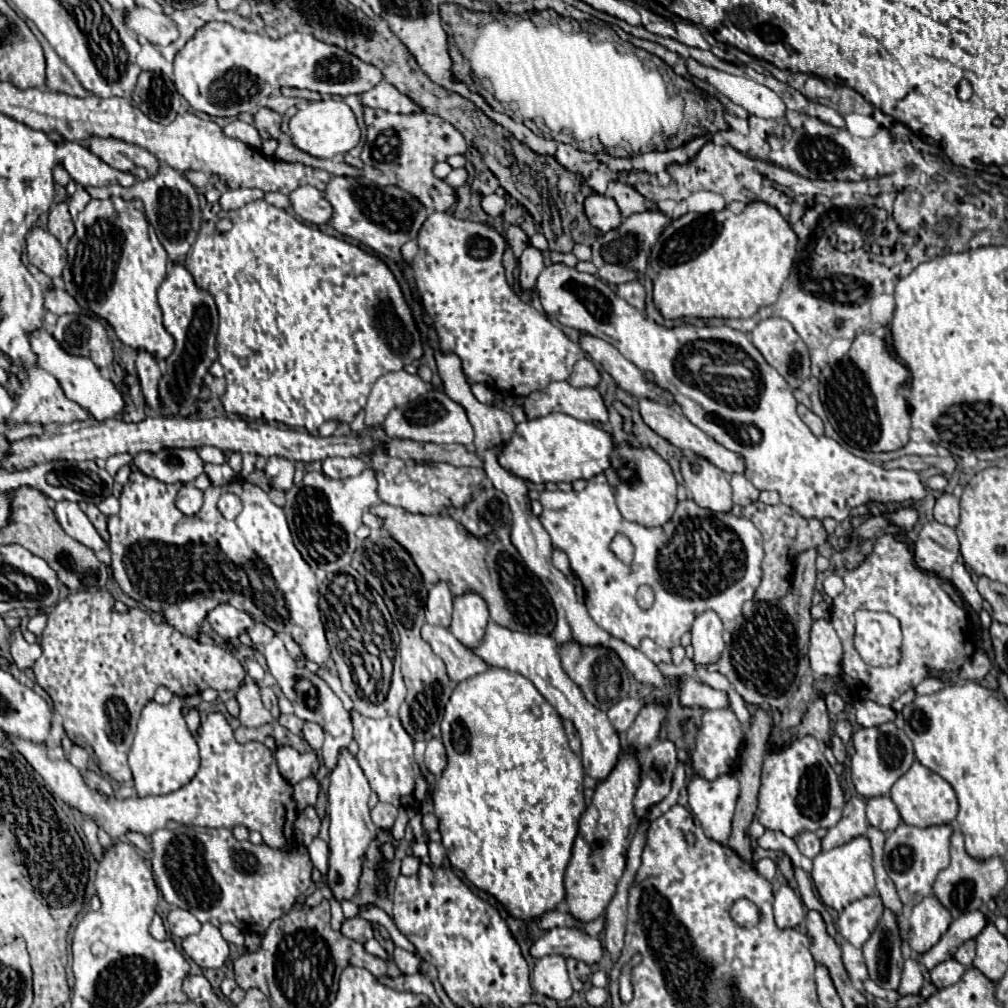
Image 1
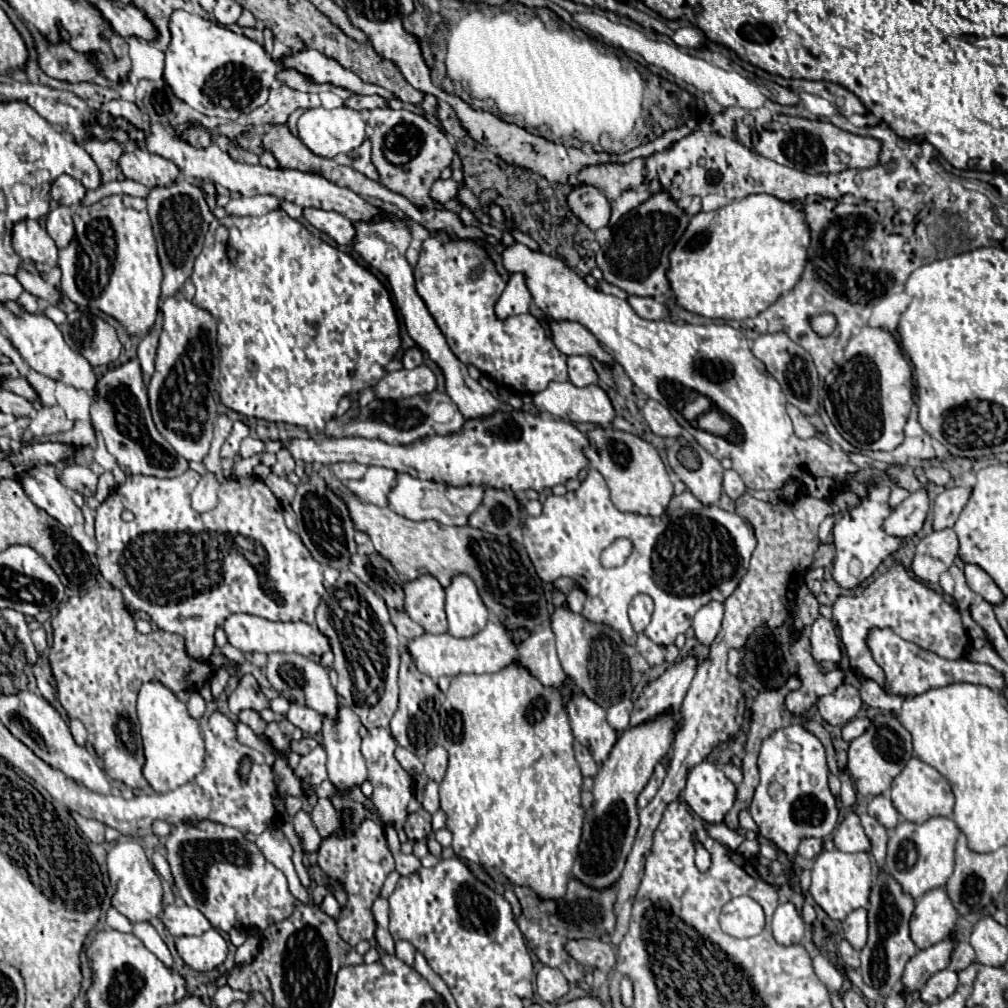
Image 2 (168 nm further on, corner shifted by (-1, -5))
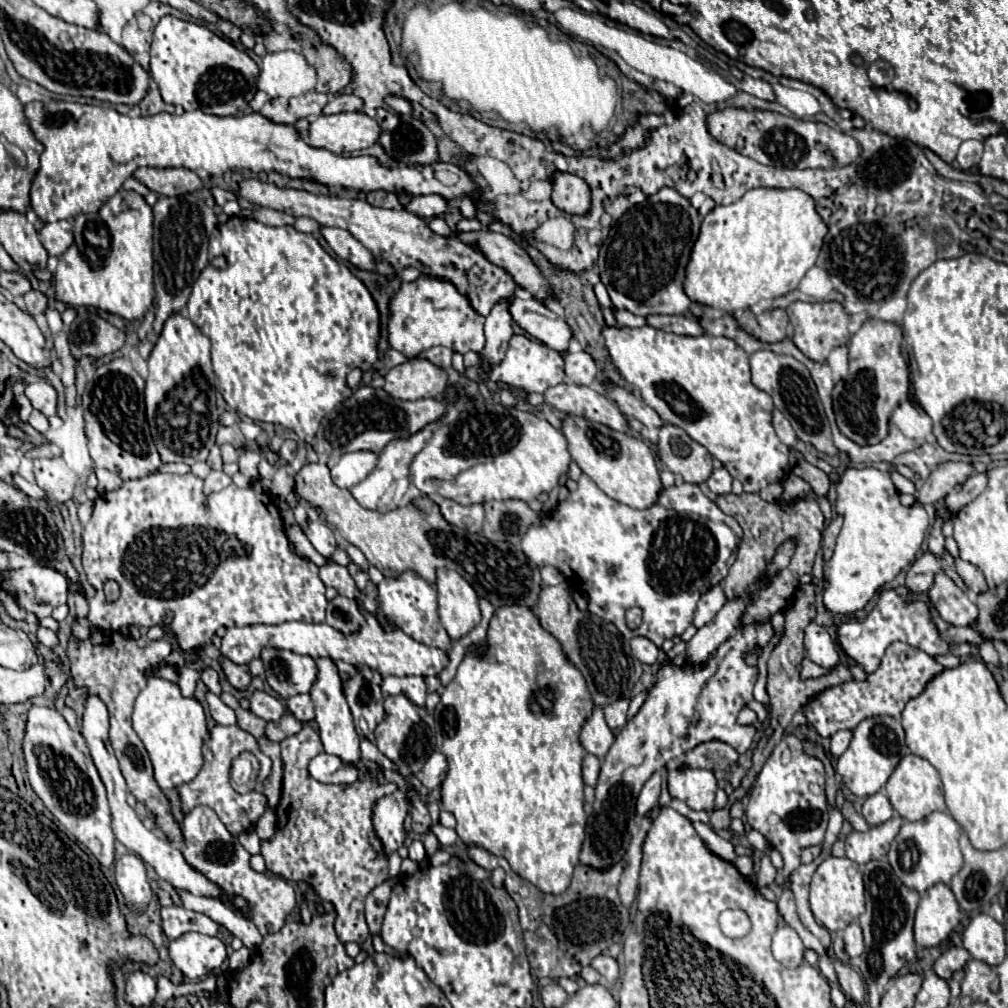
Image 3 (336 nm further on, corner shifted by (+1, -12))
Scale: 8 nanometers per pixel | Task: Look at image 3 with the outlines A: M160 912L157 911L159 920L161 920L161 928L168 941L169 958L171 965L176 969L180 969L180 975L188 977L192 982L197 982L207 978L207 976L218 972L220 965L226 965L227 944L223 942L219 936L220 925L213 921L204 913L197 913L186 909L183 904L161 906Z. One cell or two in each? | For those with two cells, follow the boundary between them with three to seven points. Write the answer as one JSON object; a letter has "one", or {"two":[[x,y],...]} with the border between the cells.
{"A":{"two":[[217,935],[188,931],[169,940]]}}

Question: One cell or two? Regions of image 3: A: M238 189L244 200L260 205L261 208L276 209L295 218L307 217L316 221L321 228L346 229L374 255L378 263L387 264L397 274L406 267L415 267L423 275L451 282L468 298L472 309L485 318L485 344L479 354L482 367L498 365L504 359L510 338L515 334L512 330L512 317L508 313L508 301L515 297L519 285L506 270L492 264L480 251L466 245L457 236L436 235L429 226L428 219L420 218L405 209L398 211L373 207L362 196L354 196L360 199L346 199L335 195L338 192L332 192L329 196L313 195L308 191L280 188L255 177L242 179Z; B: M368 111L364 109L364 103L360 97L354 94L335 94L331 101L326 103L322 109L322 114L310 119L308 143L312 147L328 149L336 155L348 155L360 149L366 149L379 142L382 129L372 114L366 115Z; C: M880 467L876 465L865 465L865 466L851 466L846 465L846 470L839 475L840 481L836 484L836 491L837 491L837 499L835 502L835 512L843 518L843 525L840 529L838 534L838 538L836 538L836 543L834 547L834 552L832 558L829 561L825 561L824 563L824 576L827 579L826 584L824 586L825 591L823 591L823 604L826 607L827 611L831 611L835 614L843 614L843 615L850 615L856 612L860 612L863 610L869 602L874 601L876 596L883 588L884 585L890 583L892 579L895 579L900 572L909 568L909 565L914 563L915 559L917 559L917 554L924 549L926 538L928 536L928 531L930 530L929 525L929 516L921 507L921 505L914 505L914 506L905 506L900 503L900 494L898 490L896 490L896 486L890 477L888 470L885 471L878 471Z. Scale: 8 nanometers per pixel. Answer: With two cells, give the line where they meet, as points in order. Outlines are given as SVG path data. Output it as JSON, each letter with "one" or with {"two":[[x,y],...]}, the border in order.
{"A":{"two":[[508,298],[501,298],[485,317]]},"B":{"two":[[365,110],[343,112],[322,114]]},"C":"one"}

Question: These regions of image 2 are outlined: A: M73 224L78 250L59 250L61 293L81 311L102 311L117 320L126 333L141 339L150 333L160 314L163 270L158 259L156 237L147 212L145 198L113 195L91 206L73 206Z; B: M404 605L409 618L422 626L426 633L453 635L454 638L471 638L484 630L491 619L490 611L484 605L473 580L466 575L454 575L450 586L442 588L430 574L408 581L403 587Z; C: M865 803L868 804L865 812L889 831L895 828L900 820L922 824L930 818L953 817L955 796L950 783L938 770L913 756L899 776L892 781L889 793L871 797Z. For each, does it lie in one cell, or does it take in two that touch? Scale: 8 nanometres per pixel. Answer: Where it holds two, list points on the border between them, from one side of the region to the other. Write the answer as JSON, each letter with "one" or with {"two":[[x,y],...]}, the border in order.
{"A":"one","B":{"two":[[445,588],[443,591],[445,594],[443,608],[448,632]]},"C":{"two":[[889,793],[888,796],[900,819]]}}

